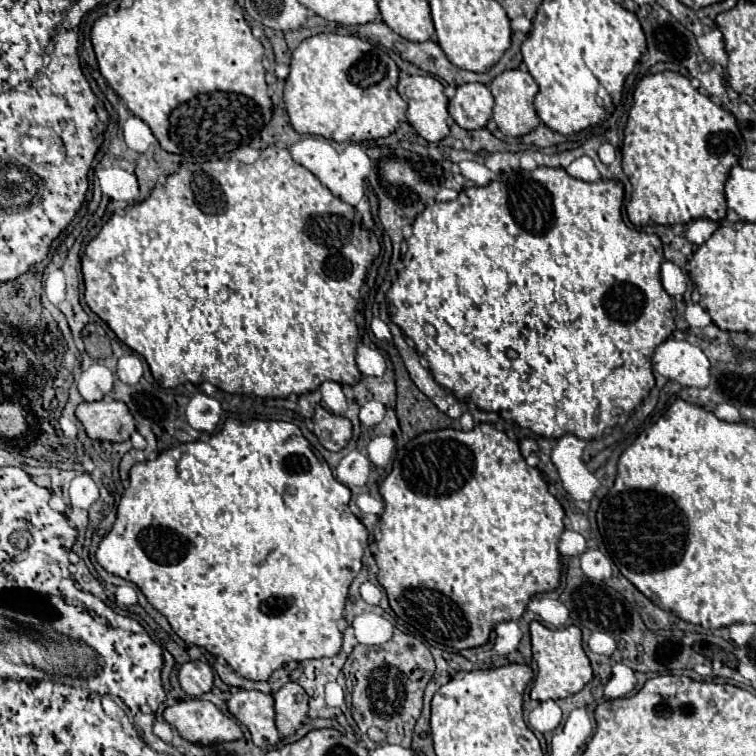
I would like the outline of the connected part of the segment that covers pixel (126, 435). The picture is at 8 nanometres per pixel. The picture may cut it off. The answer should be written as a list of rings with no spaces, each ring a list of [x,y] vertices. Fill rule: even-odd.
[[[110,398],[98,402],[82,402],[76,408],[76,418],[84,424],[86,434],[92,440],[126,442],[136,430],[136,420],[128,406]]]

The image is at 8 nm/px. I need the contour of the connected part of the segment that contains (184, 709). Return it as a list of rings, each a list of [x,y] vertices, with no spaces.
[[[180,700],[164,710],[164,718],[192,744],[214,744],[242,738],[240,726],[206,700]]]

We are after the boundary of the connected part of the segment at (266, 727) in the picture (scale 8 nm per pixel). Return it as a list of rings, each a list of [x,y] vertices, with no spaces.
[[[236,690],[228,700],[230,714],[244,724],[256,746],[268,748],[280,742],[280,732],[274,724],[274,698],[258,690]]]

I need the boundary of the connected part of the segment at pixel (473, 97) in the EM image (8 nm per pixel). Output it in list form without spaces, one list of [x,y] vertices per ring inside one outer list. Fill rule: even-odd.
[[[462,84],[450,100],[450,116],[464,130],[484,128],[492,118],[494,98],[484,84]]]

